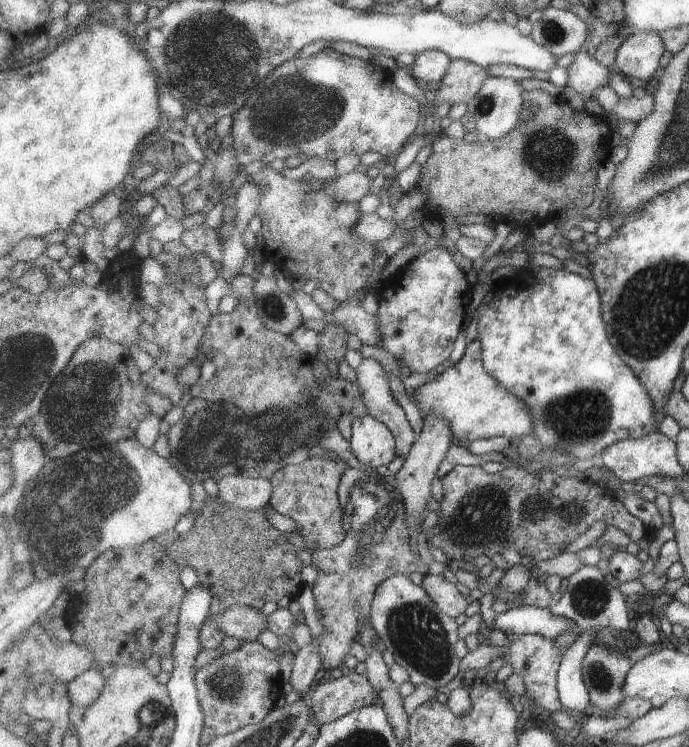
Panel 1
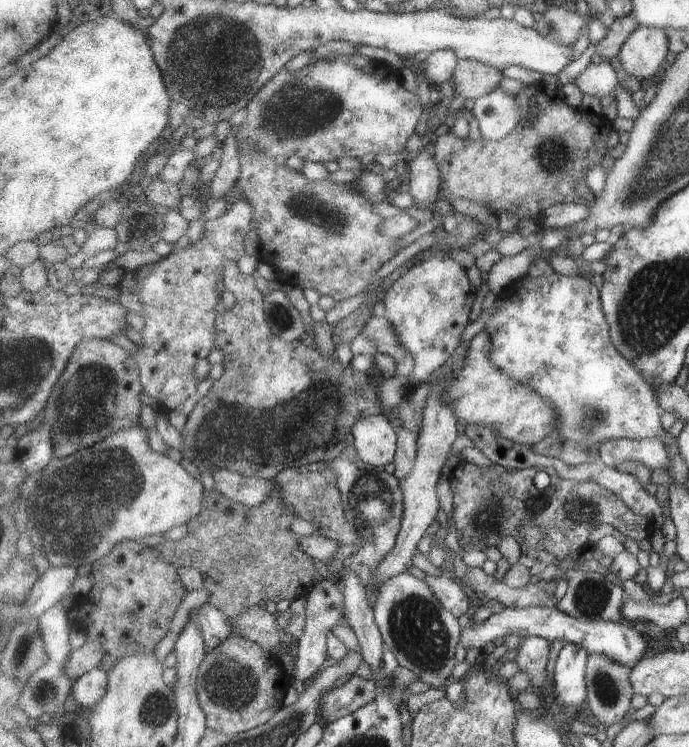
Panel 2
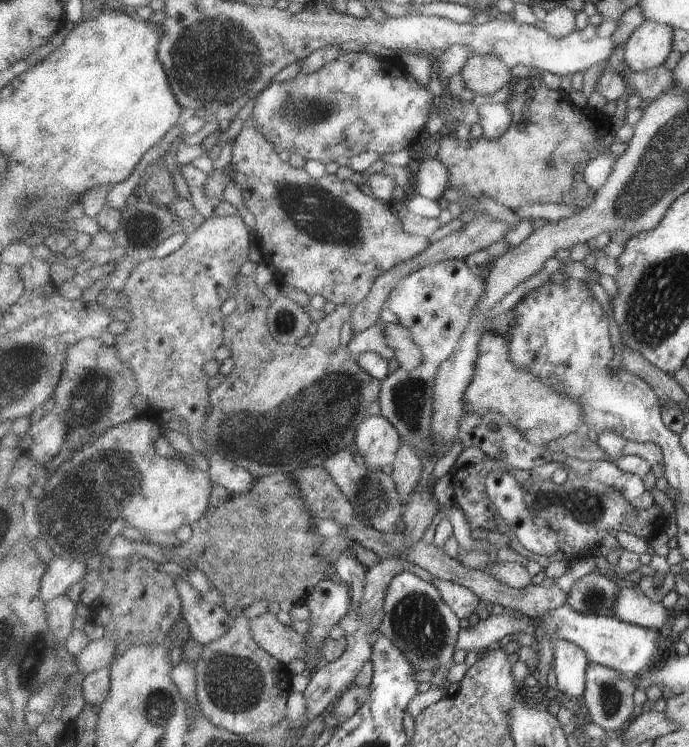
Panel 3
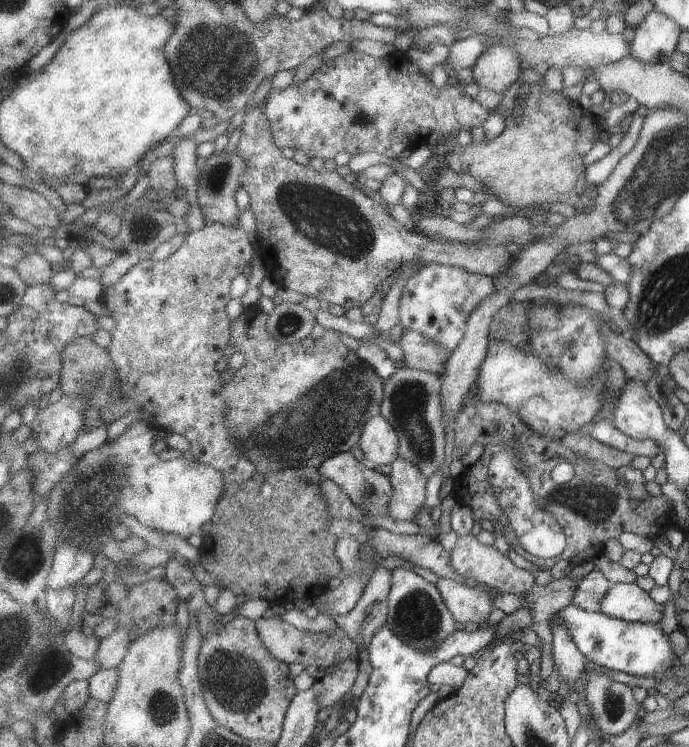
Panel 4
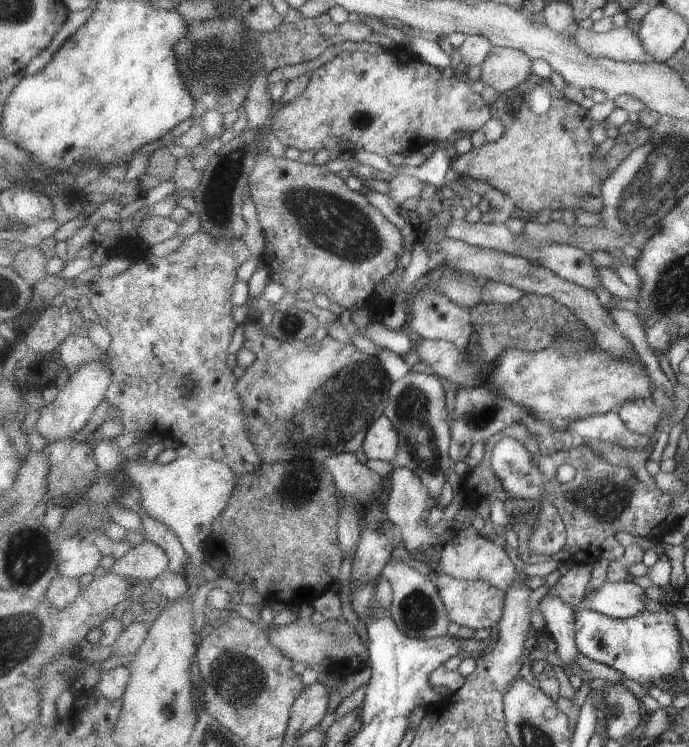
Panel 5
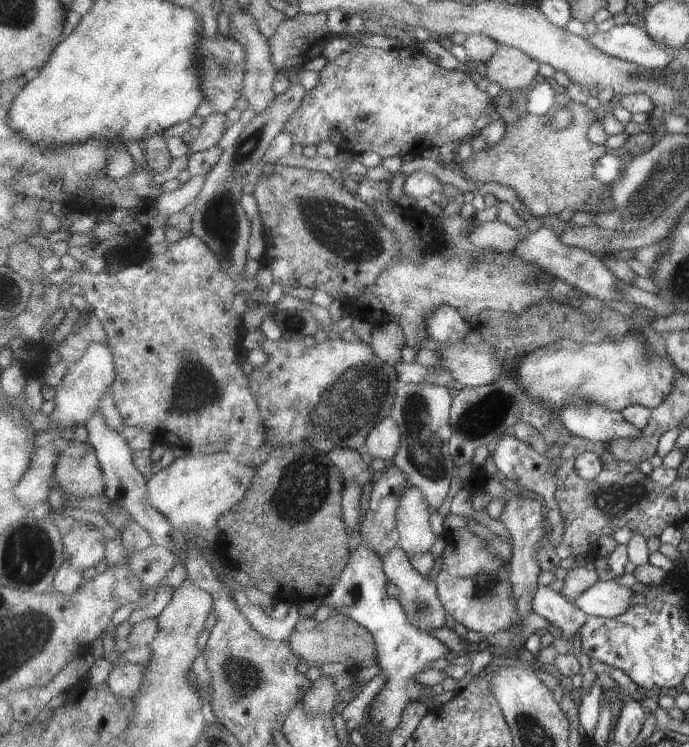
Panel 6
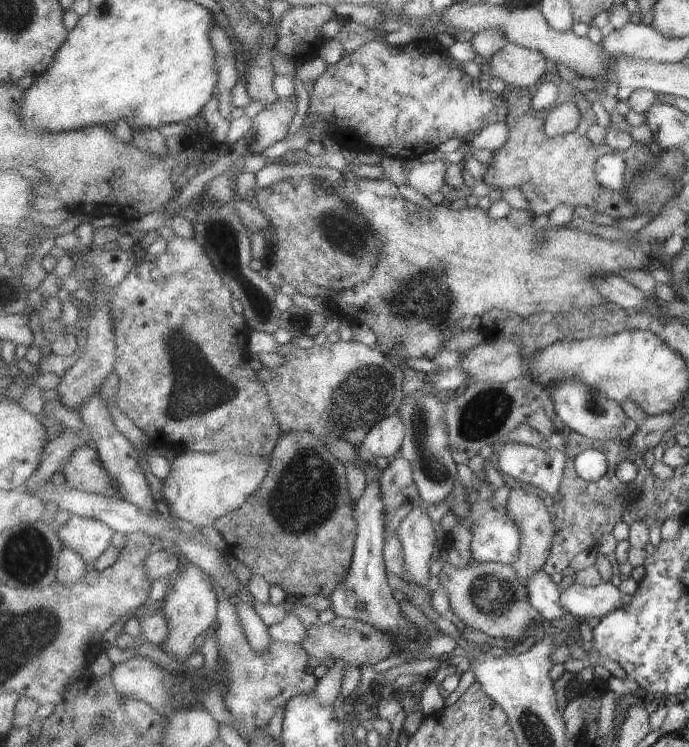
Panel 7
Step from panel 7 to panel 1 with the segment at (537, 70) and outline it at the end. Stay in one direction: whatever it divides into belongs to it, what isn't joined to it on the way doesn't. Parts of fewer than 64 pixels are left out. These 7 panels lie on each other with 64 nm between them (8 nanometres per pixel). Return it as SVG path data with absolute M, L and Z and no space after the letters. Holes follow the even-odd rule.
M452 59L447 74L441 78L439 88L435 91L435 104L467 103L475 98L485 84L493 78L484 66L465 59Z

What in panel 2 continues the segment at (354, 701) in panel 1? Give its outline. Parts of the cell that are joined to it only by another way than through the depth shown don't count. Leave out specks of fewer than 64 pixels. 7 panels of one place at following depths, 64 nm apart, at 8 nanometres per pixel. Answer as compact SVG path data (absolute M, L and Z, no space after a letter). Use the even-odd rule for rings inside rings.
M355 675L337 688L329 690L323 696L320 715L321 724L326 726L357 712L362 706L369 704L371 700L375 700L377 689L378 687L373 680L362 679Z

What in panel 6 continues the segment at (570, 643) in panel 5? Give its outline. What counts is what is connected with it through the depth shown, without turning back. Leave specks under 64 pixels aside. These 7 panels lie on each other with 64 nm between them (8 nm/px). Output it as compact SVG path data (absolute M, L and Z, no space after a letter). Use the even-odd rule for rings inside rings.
M539 585L533 600L533 611L560 630L563 640L575 644L578 632L587 622L587 615L581 608L577 608L572 601L549 586Z

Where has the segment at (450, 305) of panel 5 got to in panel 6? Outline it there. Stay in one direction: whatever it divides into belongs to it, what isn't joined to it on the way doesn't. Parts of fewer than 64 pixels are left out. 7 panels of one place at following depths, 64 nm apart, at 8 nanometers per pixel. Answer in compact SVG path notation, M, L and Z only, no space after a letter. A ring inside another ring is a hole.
M449 304L439 306L427 316L427 332L431 336L429 339L442 344L457 342L458 339L467 336L469 329L474 329L472 322L465 320L461 312Z

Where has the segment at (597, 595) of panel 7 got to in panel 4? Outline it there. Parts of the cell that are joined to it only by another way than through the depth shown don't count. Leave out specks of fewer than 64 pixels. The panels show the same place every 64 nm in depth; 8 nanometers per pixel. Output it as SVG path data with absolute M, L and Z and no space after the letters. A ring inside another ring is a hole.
M615 583L603 600L602 612L627 622L660 624L663 606L633 583Z

